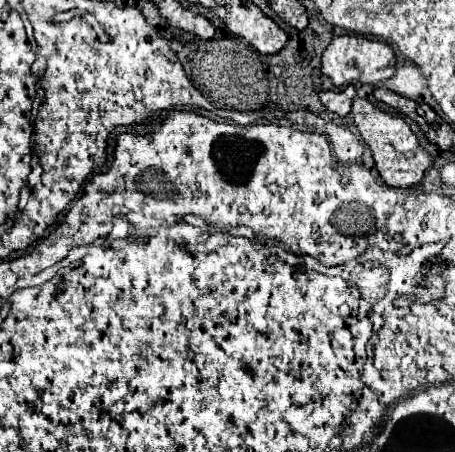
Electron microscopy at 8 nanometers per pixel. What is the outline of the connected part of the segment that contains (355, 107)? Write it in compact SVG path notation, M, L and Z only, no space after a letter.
M356 98L352 102L350 114L354 118L354 124L356 124L360 136L372 150L372 156L374 156L374 162L376 162L376 168L378 168L382 180L392 188L410 188L410 186L418 184L424 170L432 164L432 158L428 156L428 152L424 152L420 148L416 136L408 128L408 124L402 118L394 118L394 116L374 108L368 100L362 100L362 98Z

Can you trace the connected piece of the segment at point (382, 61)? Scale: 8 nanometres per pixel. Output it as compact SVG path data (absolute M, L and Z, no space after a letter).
M336 36L330 46L322 54L322 72L332 80L334 86L346 86L346 84L378 84L382 80L388 80L394 74L396 58L388 44L366 40L360 36Z

